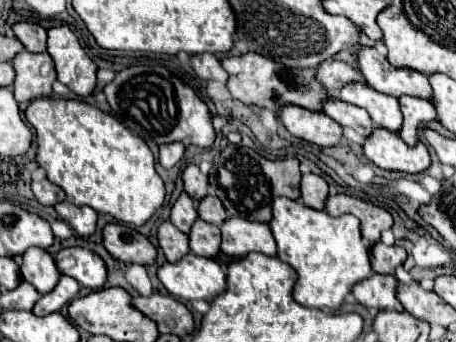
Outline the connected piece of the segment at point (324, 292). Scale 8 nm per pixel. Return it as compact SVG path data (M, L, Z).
M289 198L273 200L273 220L269 222L277 240L277 258L291 264L299 280L293 290L293 298L311 308L339 310L349 290L373 274L369 262L369 248L361 238L357 216L343 214L339 218L329 216L323 210L313 210L303 202Z

